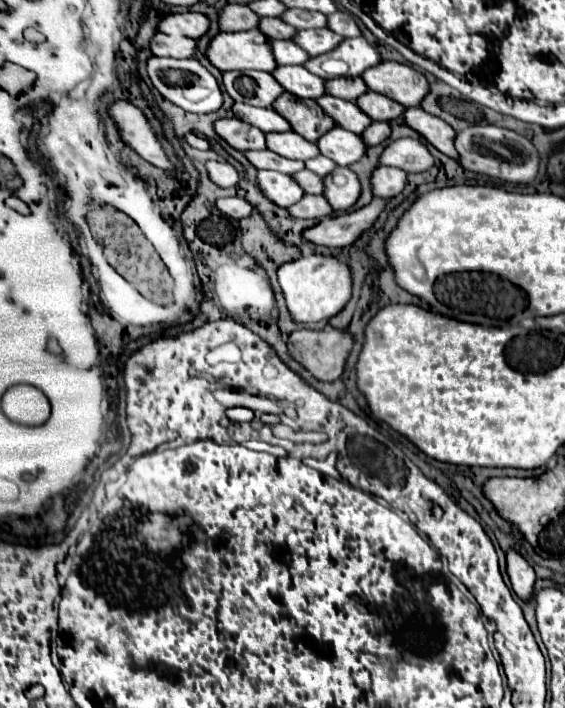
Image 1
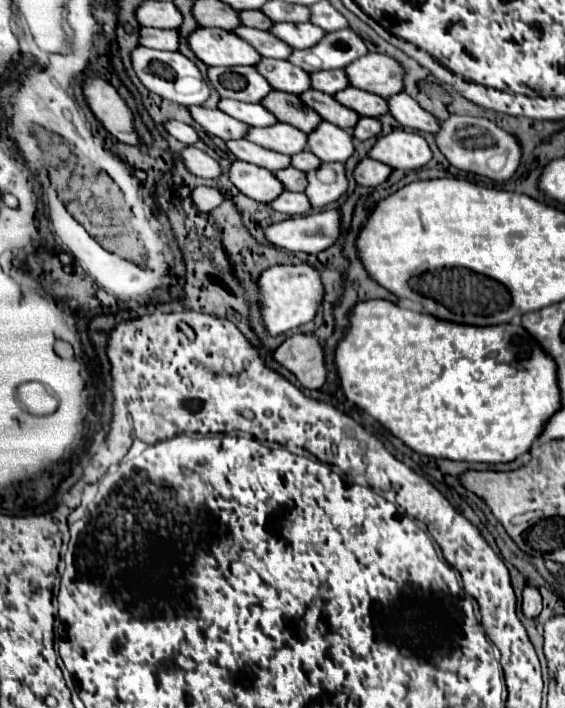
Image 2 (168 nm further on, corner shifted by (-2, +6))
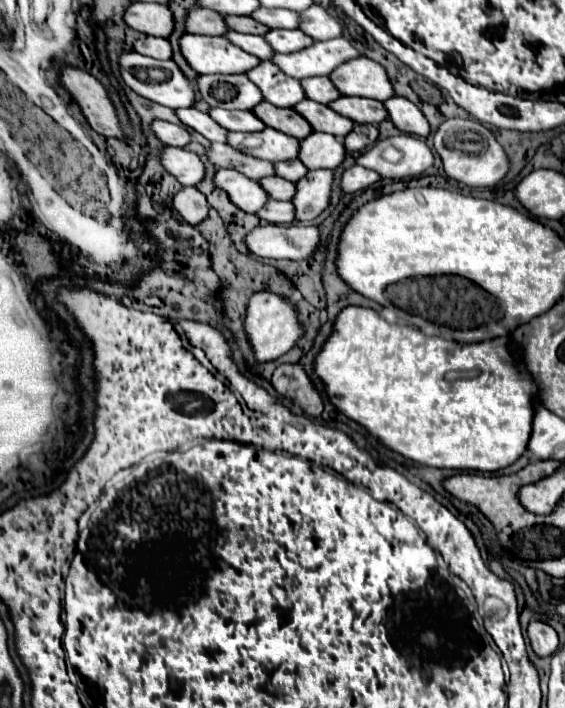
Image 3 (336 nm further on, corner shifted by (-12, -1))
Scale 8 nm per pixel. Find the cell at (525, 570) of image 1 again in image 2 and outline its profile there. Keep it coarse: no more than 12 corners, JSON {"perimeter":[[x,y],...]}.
{"perimeter":[[530,581],[522,591],[522,611],[538,617],[542,595]]}

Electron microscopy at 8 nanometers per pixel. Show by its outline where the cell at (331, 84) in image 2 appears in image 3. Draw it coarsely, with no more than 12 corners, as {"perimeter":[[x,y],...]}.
{"perimeter":[[324,76],[300,84],[310,100],[330,104],[340,98]]}

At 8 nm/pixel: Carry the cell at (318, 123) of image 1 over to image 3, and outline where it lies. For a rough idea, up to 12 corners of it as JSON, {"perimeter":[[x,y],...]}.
{"perimeter":[[260,102],[252,112],[266,126],[298,140],[312,132],[292,108]]}

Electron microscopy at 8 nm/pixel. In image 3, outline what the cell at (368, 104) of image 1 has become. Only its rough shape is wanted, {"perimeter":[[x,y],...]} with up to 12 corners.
{"perimeter":[[340,96],[328,104],[362,124],[380,124],[388,112],[370,98]]}

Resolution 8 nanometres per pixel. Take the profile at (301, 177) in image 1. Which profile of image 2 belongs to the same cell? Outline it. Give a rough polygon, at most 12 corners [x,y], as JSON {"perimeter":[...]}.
{"perimeter":[[294,167],[278,171],[278,179],[288,191],[306,191],[304,171]]}

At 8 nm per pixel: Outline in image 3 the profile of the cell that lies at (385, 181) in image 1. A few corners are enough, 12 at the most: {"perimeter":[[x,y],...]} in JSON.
{"perimeter":[[362,166],[344,170],[342,192],[362,192],[378,180]]}

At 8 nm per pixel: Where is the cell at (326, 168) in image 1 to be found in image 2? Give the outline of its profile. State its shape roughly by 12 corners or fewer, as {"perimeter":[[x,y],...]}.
{"perimeter":[[312,151],[292,157],[292,167],[314,171],[322,161]]}

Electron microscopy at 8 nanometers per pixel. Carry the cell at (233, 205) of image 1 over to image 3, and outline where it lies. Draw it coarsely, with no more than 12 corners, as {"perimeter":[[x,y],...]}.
{"perimeter":[[180,188],[172,200],[184,222],[196,224],[208,212],[204,194]]}

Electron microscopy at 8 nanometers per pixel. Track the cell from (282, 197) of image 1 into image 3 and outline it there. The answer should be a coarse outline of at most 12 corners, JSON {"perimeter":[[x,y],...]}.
{"perimeter":[[218,170],[214,186],[244,212],[268,200],[256,180],[236,170]]}

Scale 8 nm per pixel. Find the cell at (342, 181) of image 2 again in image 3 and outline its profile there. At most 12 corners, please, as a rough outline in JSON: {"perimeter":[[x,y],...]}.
{"perimeter":[[310,170],[294,182],[298,222],[330,204],[332,170]]}

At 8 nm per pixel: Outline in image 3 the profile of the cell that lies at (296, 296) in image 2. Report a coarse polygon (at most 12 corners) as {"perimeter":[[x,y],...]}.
{"perimeter":[[254,294],[244,330],[256,362],[286,354],[302,336],[296,310]]}

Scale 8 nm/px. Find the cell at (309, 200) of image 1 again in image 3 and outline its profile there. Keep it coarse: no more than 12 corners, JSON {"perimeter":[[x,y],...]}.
{"perimeter":[[268,200],[256,216],[272,224],[294,224],[292,204]]}

